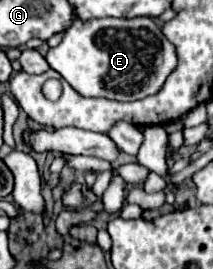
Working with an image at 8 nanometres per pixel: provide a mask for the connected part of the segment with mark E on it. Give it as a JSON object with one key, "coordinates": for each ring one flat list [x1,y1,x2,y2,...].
{"coordinates":[[94,18,74,20,66,30,62,42,48,50,46,60,76,92,82,96,102,96,110,100,140,100,162,88,166,76,174,70,176,52,174,46,162,36,160,26,152,18]]}

